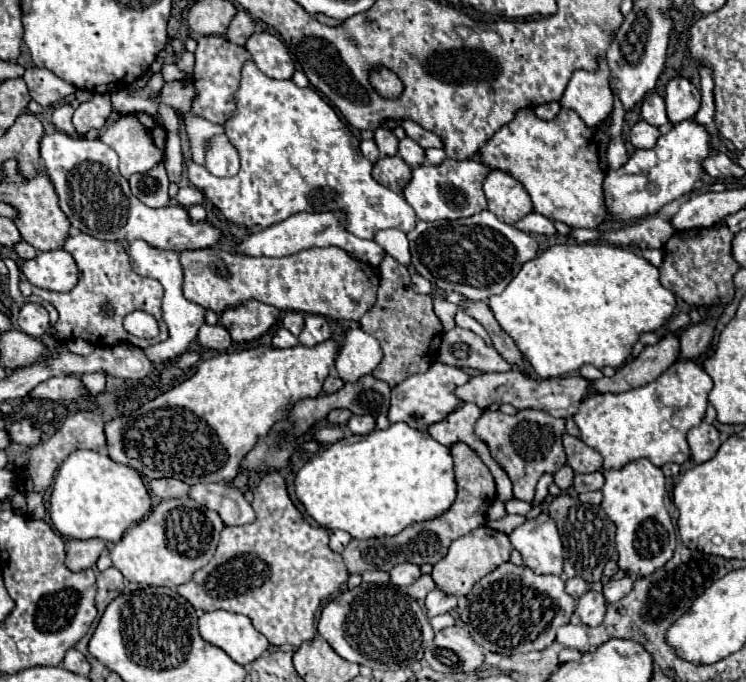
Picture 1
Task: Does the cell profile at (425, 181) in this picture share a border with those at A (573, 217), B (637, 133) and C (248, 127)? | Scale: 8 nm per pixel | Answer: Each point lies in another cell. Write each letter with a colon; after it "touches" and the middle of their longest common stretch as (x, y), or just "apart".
A: touches (484, 163)
B: apart
C: touches (410, 206)

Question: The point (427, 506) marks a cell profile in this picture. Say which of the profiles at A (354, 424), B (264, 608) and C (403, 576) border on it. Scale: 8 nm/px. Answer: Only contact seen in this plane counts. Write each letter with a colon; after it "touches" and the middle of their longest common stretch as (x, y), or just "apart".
A: touches (359, 434)
B: touches (324, 527)
C: apart

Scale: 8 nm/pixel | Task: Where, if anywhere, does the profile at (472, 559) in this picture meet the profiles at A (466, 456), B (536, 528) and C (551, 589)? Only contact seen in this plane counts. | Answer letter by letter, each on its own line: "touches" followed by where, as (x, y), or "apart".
A: touches (452, 542)
B: touches (510, 542)
C: touches (484, 576)

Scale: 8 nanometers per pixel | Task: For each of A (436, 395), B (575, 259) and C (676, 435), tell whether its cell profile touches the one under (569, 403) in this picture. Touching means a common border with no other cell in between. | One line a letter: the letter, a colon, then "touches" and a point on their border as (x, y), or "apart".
A: touches (458, 387)
B: touches (559, 376)
C: touches (579, 406)

